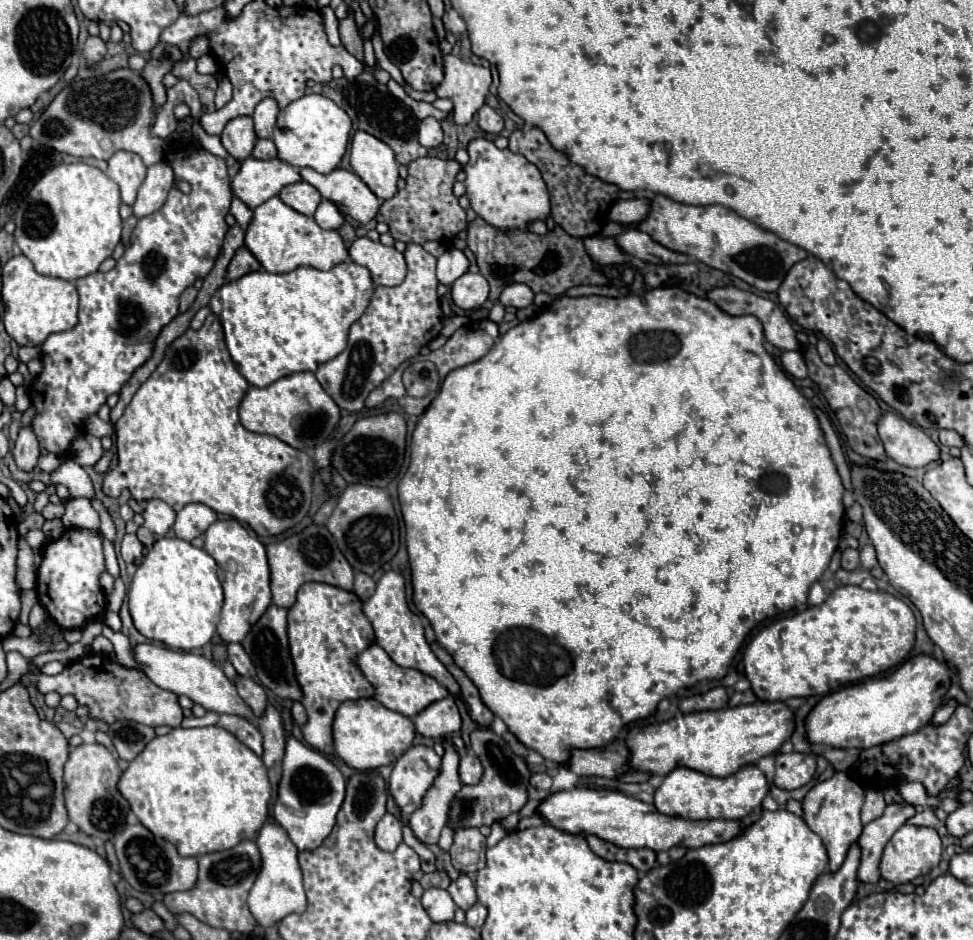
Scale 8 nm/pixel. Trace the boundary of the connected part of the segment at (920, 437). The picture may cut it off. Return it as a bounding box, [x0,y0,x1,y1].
[879,413,941,467]

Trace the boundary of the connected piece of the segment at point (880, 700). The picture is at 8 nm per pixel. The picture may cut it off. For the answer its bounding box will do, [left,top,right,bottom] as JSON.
[805,655,953,749]

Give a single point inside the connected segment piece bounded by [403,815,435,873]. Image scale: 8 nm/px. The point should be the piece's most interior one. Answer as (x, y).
(427, 858)

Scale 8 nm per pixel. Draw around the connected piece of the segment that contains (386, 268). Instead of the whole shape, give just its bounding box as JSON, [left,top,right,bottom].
[349,237,405,287]

